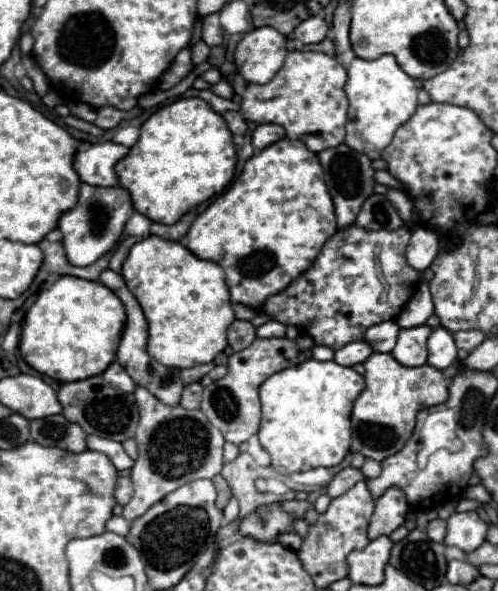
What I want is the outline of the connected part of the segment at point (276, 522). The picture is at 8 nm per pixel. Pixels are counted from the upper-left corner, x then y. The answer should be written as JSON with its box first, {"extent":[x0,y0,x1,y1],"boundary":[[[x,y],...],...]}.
{"extent":[241,505,293,541],"boundary":[[[269,505],[263,509],[257,509],[251,513],[251,517],[245,517],[241,521],[241,535],[253,535],[259,541],[277,541],[277,533],[293,531],[291,529],[293,517],[283,513],[279,505]]]}

